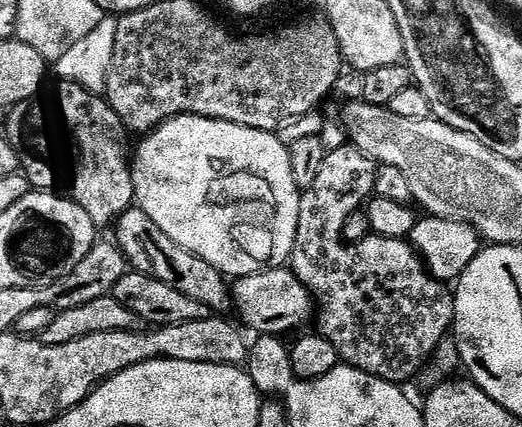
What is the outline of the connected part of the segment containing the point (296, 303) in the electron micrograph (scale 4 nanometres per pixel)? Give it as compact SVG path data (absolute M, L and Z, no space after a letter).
M292 268L265 269L261 273L252 273L236 278L232 282L233 300L236 312L254 329L257 335L286 335L292 329L305 325L309 316L315 313L315 297L302 283Z

